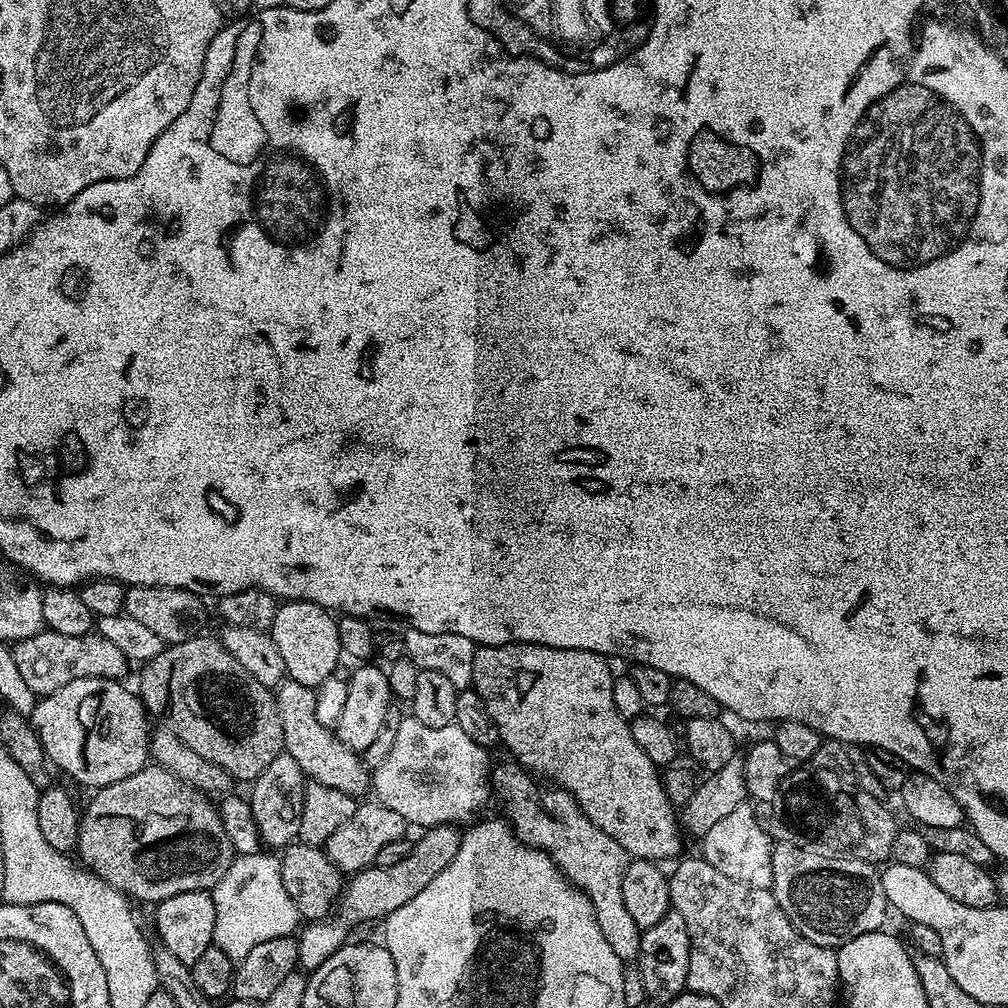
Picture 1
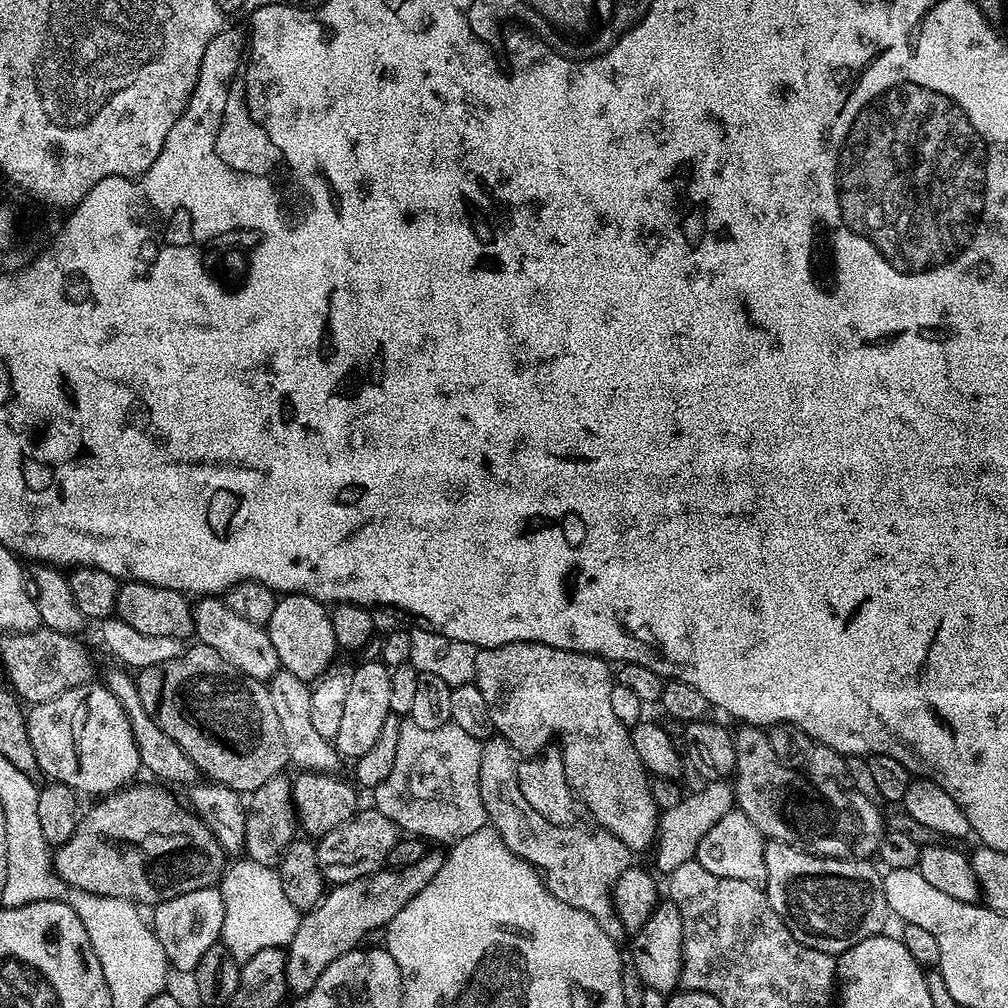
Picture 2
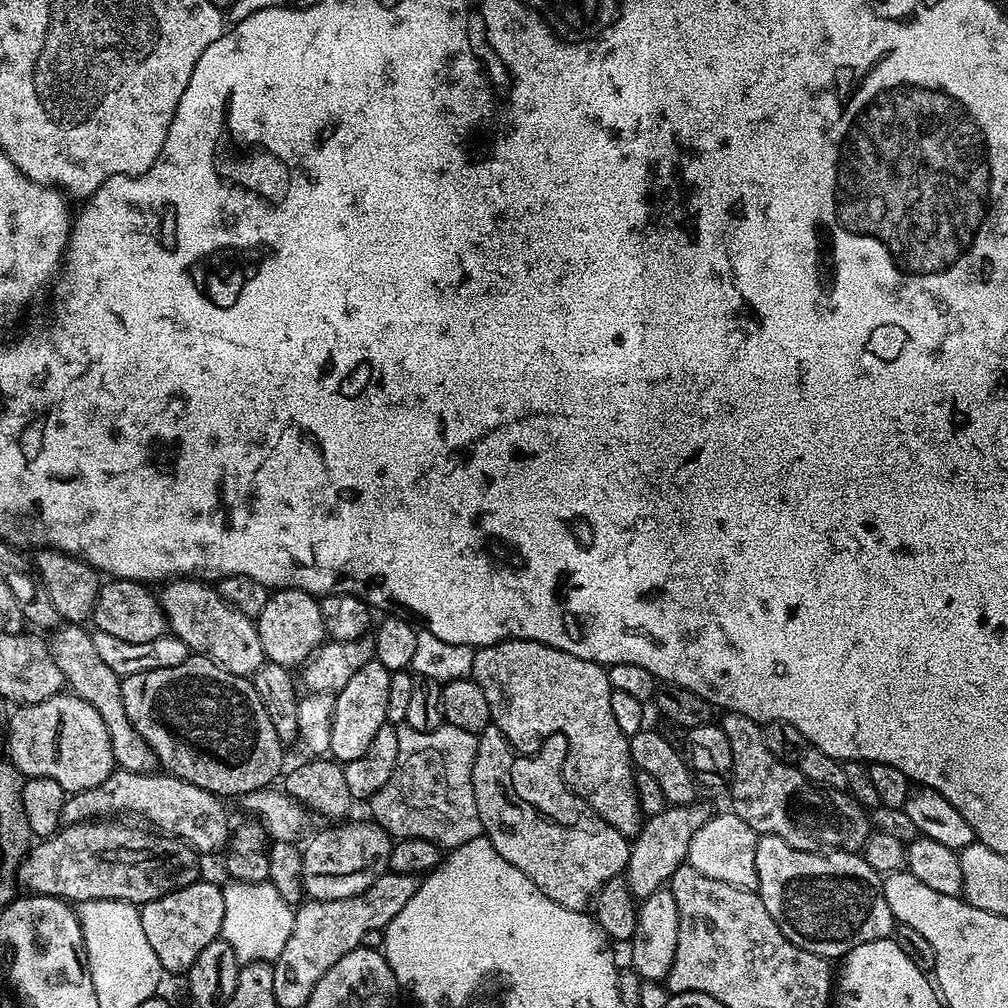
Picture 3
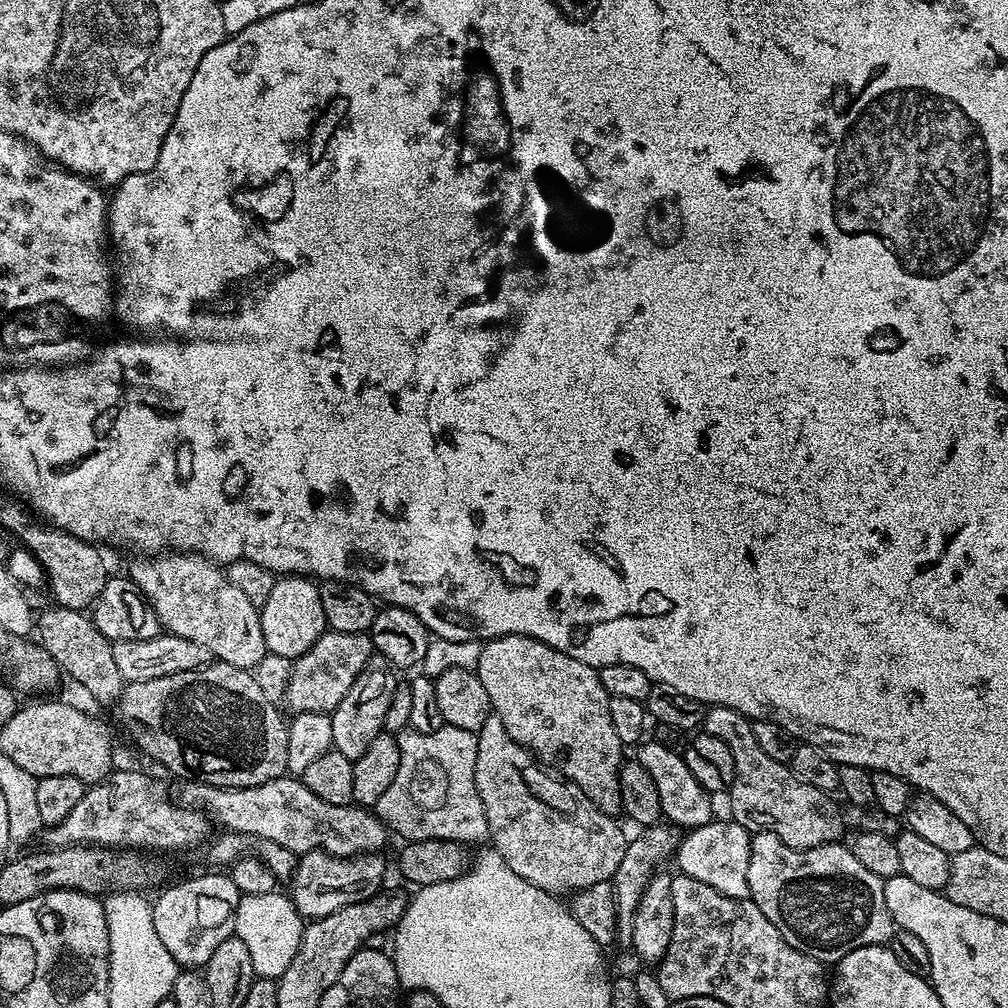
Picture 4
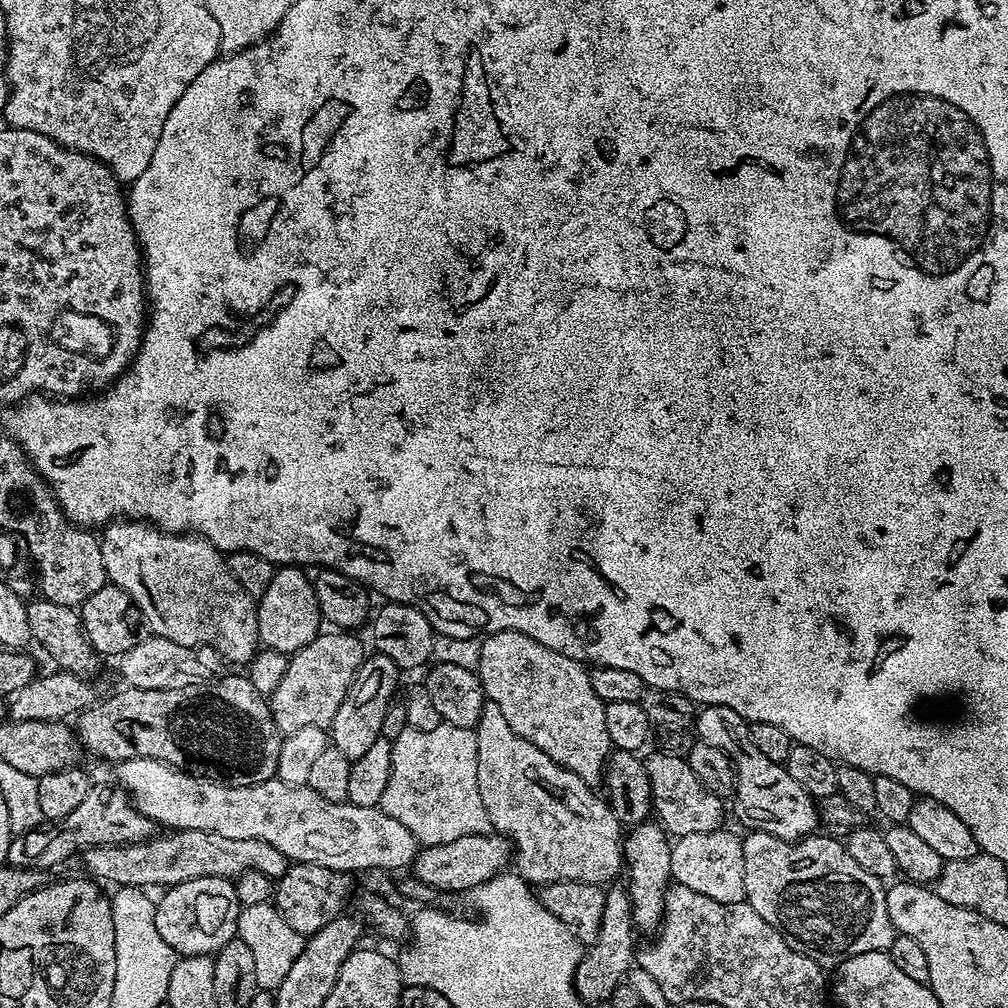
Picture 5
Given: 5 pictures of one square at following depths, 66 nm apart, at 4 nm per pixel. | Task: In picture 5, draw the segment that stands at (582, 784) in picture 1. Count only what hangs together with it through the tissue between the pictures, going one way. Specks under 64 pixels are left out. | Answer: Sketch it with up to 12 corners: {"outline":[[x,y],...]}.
{"outline":[[521,632],[480,640],[485,697],[555,764],[614,751],[589,669]]}

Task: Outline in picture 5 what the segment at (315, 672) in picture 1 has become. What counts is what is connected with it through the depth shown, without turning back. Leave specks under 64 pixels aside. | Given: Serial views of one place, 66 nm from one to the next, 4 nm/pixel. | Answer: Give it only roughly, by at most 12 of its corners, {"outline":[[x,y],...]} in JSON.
{"outline":[[280,566],[258,597],[263,647],[302,650],[322,631],[305,569]]}

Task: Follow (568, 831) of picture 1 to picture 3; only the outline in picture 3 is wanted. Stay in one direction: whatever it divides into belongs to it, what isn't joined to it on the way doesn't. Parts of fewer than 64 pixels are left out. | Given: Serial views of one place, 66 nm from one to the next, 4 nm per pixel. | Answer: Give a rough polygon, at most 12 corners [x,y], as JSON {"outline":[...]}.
{"outline":[[479,733],[483,835],[563,908],[625,871],[629,837],[593,808],[548,832],[510,784],[512,743]]}

